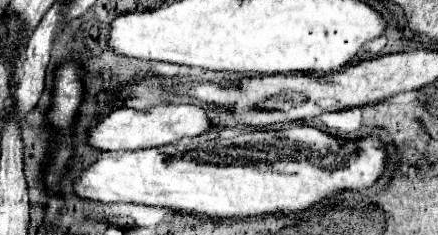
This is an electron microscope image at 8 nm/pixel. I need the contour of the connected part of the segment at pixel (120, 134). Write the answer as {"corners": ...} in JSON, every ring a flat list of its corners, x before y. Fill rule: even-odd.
{"corners":[[155,105,149,109,113,109,87,131,87,143,99,151,135,151,161,147,183,137,197,137,211,129,207,107,203,105]]}

